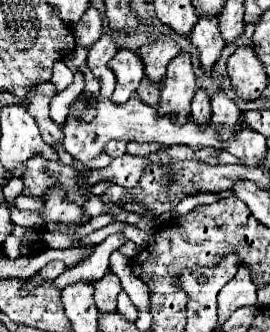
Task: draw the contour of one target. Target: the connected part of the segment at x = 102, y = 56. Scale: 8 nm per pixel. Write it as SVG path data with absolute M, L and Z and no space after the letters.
M102 32L102 36L98 38L96 44L90 46L88 52L88 68L94 72L94 76L100 80L100 96L102 98L110 98L112 90L116 88L116 74L108 68L108 62L116 56L118 46L112 40L110 34Z

